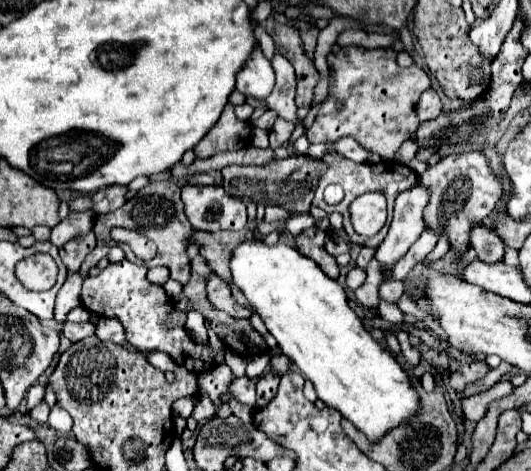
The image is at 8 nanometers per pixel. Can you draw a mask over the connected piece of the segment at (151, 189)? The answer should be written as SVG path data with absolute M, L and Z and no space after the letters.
M152 181L148 187L140 189L136 193L136 197L132 197L130 201L126 201L118 211L110 213L110 215L98 215L94 221L94 235L96 235L96 249L92 249L82 267L80 267L80 275L88 277L88 271L92 267L98 265L98 261L102 257L108 255L108 245L112 243L110 231L114 227L124 227L124 229L136 229L142 235L146 235L148 239L152 239L158 245L158 253L152 261L148 261L148 267L156 267L156 265L164 265L170 269L170 277L176 279L178 283L186 285L190 279L190 259L188 259L188 245L192 241L192 233L196 231L190 221L186 219L184 213L184 203L180 199L180 185L176 185L174 181Z

